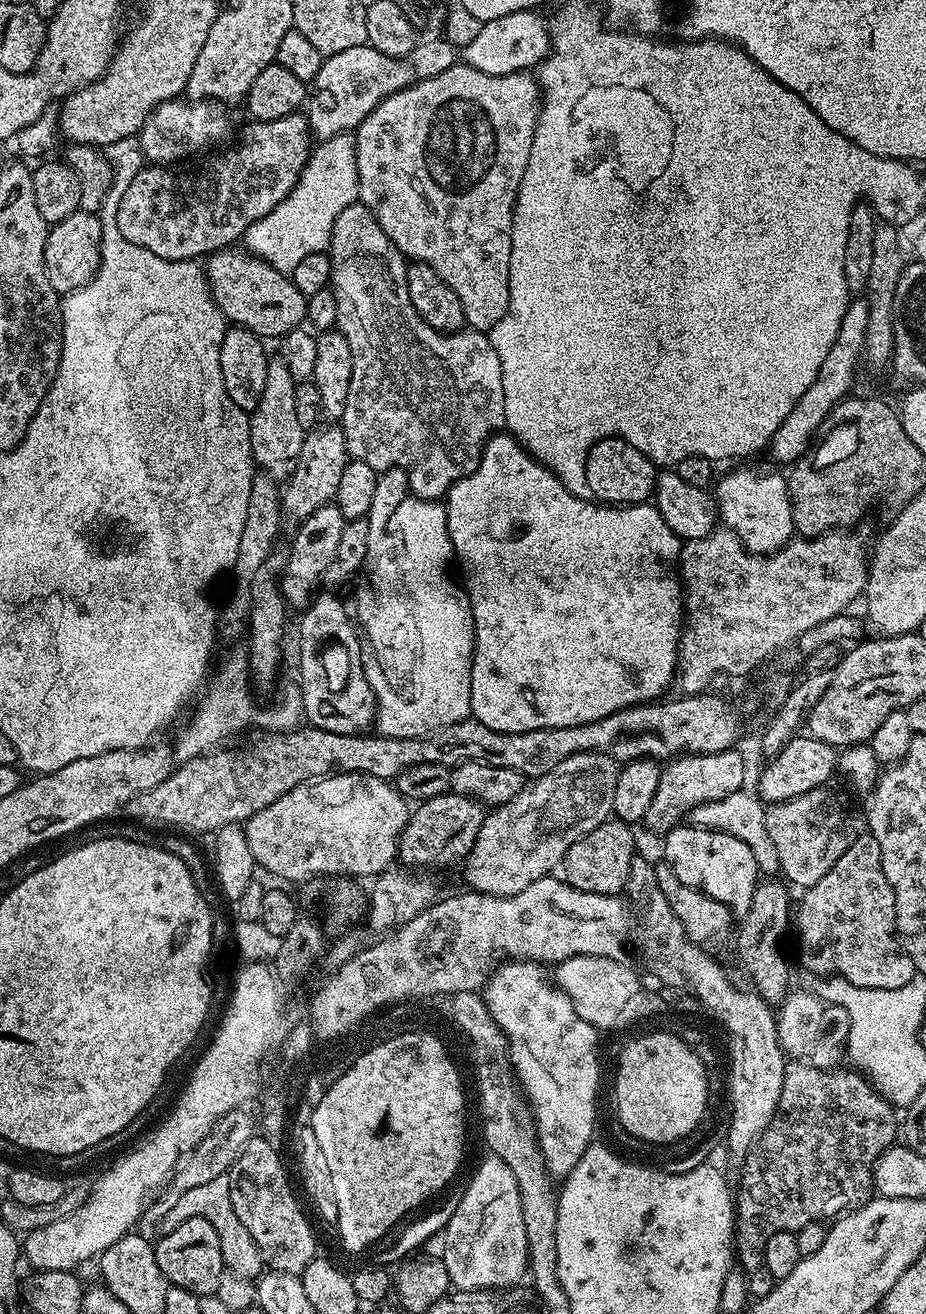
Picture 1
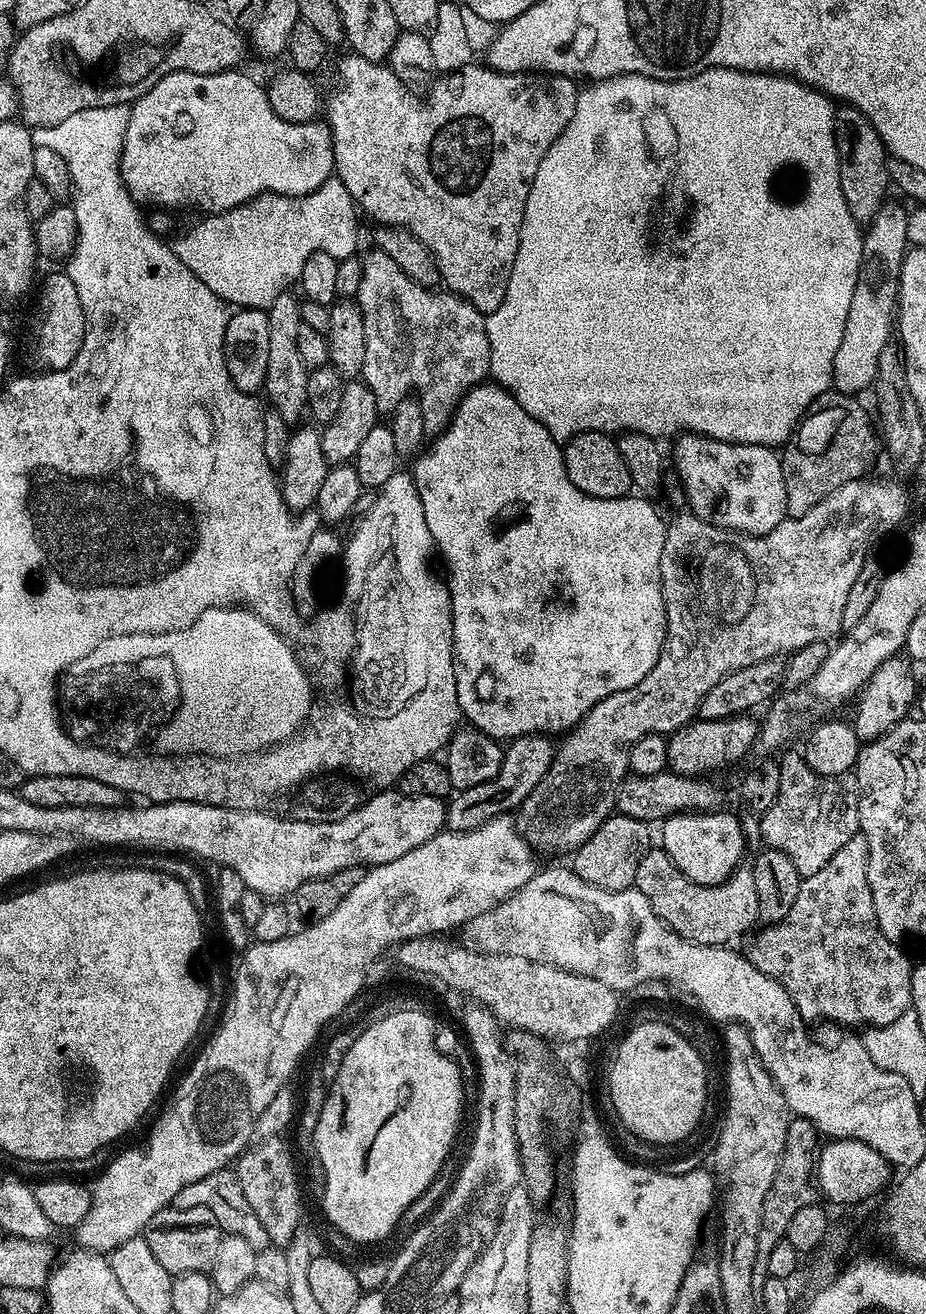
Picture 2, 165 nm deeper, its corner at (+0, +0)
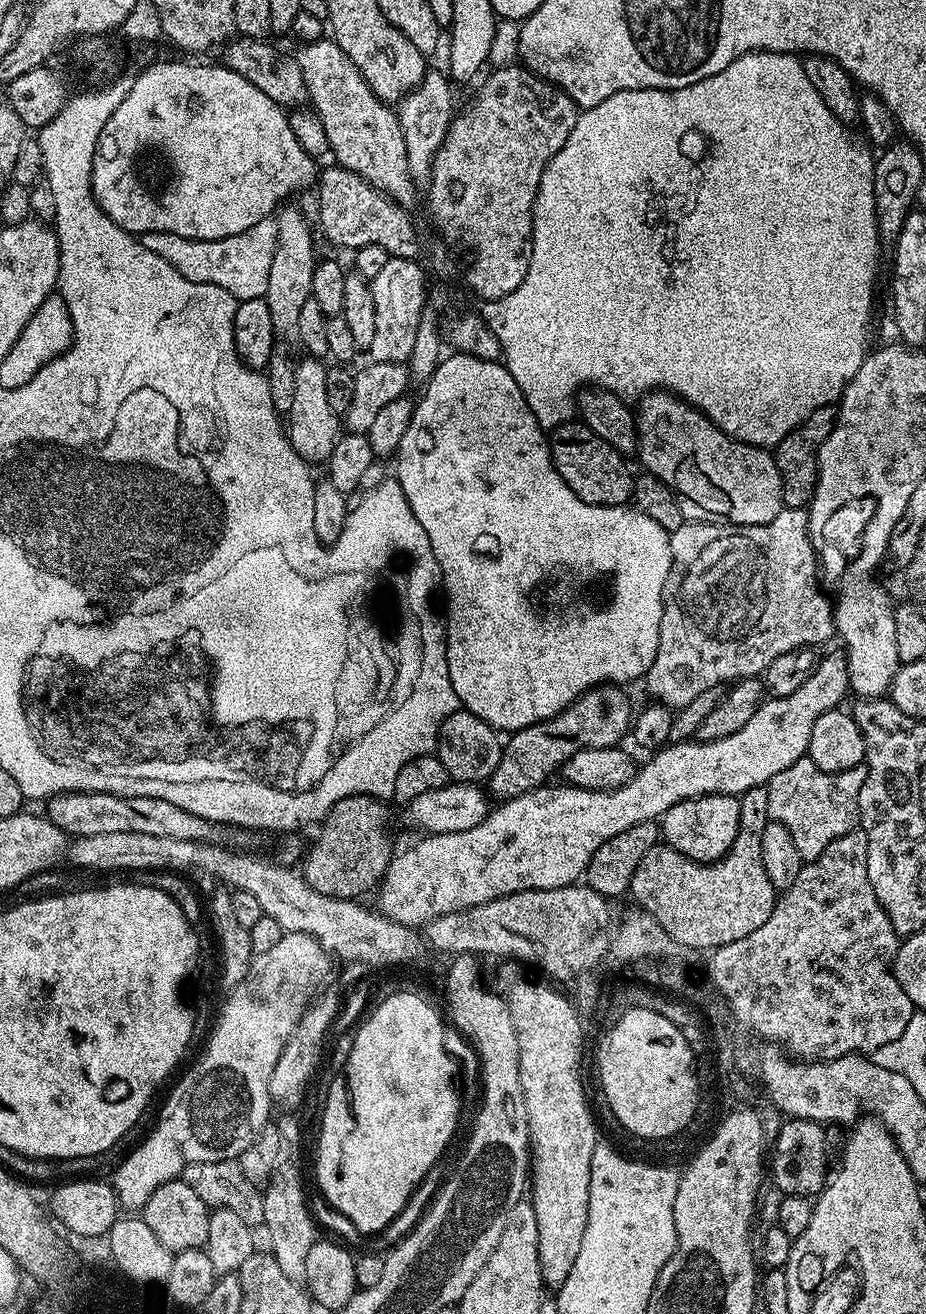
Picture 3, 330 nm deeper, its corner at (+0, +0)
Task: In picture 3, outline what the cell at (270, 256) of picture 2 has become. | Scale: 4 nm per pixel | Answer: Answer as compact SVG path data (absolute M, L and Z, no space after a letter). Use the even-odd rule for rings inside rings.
M269 218L254 222L250 230L242 230L242 234L234 234L230 238L191 240L169 232L142 232L139 233L138 239L142 246L146 246L146 250L158 254L158 258L163 258L165 262L170 262L170 266L174 266L174 270L178 270L182 278L190 278L190 282L202 282L210 286L222 286L222 290L229 292L239 302L250 298L263 298L266 294L266 282L270 282L270 262L274 262L277 234L276 221Z

